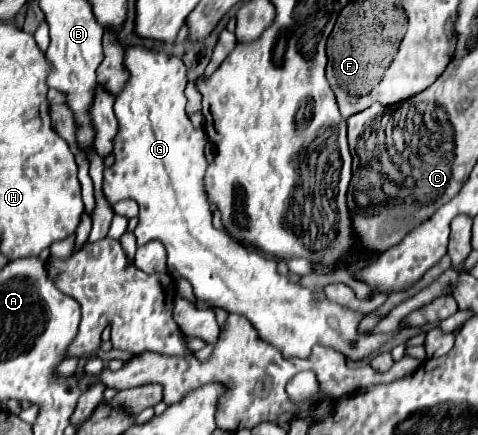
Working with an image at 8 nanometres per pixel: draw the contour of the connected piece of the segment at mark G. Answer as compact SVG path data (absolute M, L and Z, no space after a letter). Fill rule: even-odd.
M139 45L125 47L123 65L129 71L125 87L115 95L115 117L119 121L119 135L115 135L115 165L103 173L103 193L109 203L121 199L133 199L139 205L139 223L133 229L137 237L137 247L147 241L161 241L167 249L167 273L171 277L183 277L191 283L197 299L209 301L215 307L225 309L227 313L243 315L257 329L259 337L273 347L277 347L283 357L309 357L315 345L331 347L345 355L351 361L363 361L371 355L377 355L379 349L393 339L393 333L369 333L359 331L359 323L365 317L345 305L333 303L329 299L315 299L315 295L301 287L289 283L287 277L277 273L277 261L267 259L259 253L249 251L231 235L217 231L211 223L211 211L207 195L203 195L203 171L207 161L203 149L207 145L207 135L197 133L193 123L185 113L185 65L179 57L163 51L147 51Z

